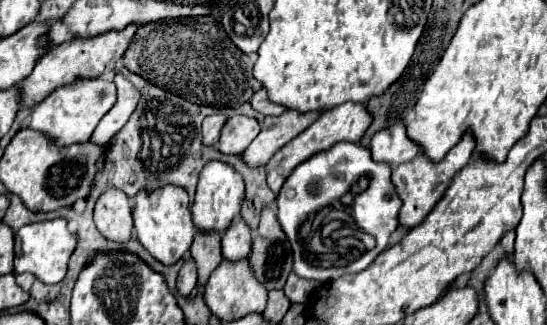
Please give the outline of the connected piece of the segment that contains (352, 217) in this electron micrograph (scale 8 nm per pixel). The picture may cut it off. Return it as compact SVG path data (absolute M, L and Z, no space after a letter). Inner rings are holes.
M338 142L328 150L316 152L312 158L298 164L286 178L276 198L276 216L286 232L294 252L294 272L300 278L330 282L344 274L362 272L388 246L390 234L398 228L400 198L392 186L392 168L372 162L366 146L358 142Z

